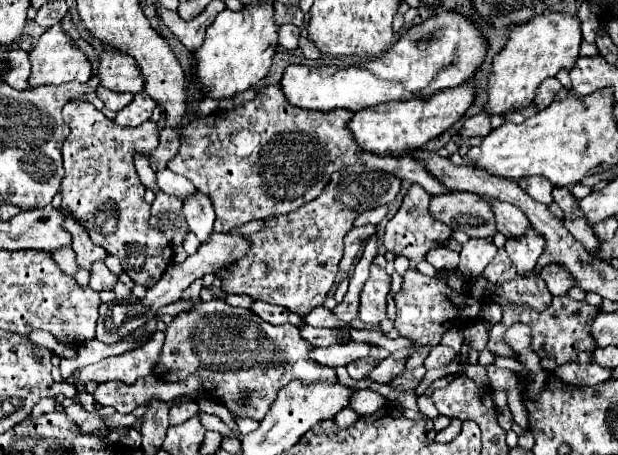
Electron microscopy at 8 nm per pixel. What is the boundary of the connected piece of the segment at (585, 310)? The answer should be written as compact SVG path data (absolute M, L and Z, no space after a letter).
M555 296L551 300L551 306L543 312L533 312L529 308L523 308L523 306L517 306L517 304L511 304L511 306L505 306L503 308L503 318L499 324L495 324L489 332L489 342L487 342L487 348L495 354L495 356L511 356L513 358L513 348L507 346L505 342L505 332L509 330L509 326L521 322L521 324L527 324L531 326L533 330L533 340L531 340L531 350L539 356L539 358L551 358L555 360L557 366L563 366L563 364L591 364L593 362L593 352L597 350L597 344L589 332L591 324L593 324L593 318L599 314L599 308L597 306L591 306L587 302L577 302L577 300L571 300L569 296Z

